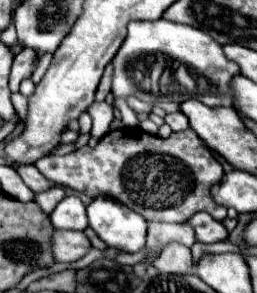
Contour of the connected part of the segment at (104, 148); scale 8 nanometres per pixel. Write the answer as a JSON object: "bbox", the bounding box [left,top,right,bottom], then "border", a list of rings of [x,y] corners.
{"bbox":[36,127,226,223],"border":[[[122,127],[122,129],[114,129],[110,133],[106,133],[96,147],[80,147],[74,153],[68,155],[48,155],[44,159],[40,159],[36,163],[38,171],[64,187],[76,189],[86,193],[88,197],[96,199],[96,197],[110,197],[114,201],[120,201],[122,205],[130,207],[132,211],[136,211],[138,215],[142,215],[146,221],[160,221],[160,223],[186,223],[194,213],[198,211],[206,211],[216,219],[226,219],[226,207],[218,205],[212,197],[210,197],[210,189],[220,183],[220,179],[224,177],[224,169],[218,163],[218,159],[212,155],[212,151],[204,145],[204,141],[192,131],[180,131],[180,133],[172,133],[168,139],[162,139],[158,135],[150,135],[138,127],[130,129],[130,127]]]}

